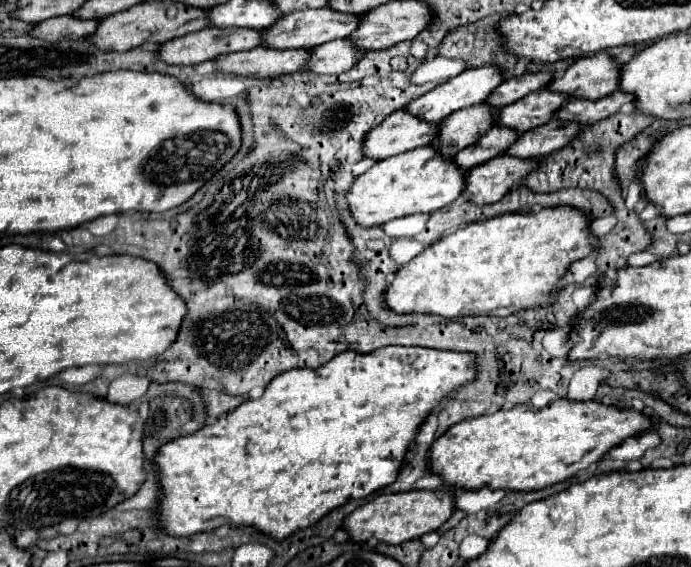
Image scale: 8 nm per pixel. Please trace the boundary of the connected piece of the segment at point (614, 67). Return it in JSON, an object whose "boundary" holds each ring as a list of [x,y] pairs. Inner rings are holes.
{"boundary":[[[599,52],[577,60],[561,78],[555,78],[547,88],[555,92],[567,92],[577,98],[597,100],[617,90],[621,76],[621,62],[611,54]]]}

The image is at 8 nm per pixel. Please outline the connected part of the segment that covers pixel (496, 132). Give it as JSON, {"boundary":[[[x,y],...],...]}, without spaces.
{"boundary":[[[493,126],[493,130],[483,134],[473,146],[461,150],[453,160],[463,170],[471,170],[473,166],[485,164],[487,160],[501,156],[517,138],[519,134],[513,134],[513,130],[505,130],[505,126]]]}

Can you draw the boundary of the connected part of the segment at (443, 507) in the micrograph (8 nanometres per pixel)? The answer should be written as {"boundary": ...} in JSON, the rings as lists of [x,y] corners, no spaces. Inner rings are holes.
{"boundary":[[[411,490],[411,492],[401,492],[401,494],[383,494],[367,502],[365,506],[357,508],[353,514],[345,518],[343,528],[351,534],[353,542],[367,542],[369,538],[377,538],[379,542],[385,544],[401,544],[409,542],[415,538],[421,538],[427,532],[437,530],[441,524],[445,524],[451,514],[455,512],[455,492],[453,490]]]}

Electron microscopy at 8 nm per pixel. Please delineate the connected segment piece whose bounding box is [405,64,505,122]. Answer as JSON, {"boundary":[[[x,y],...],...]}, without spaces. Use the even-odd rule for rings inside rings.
{"boundary":[[[487,64],[481,68],[469,68],[465,72],[461,72],[459,76],[447,80],[445,84],[437,86],[435,90],[423,94],[419,100],[413,100],[409,106],[405,106],[405,110],[409,110],[411,114],[427,120],[427,122],[441,122],[441,118],[447,118],[449,114],[473,106],[473,104],[485,104],[489,100],[489,94],[493,94],[493,90],[497,86],[501,86],[501,82],[505,82],[503,70],[495,64]]]}

